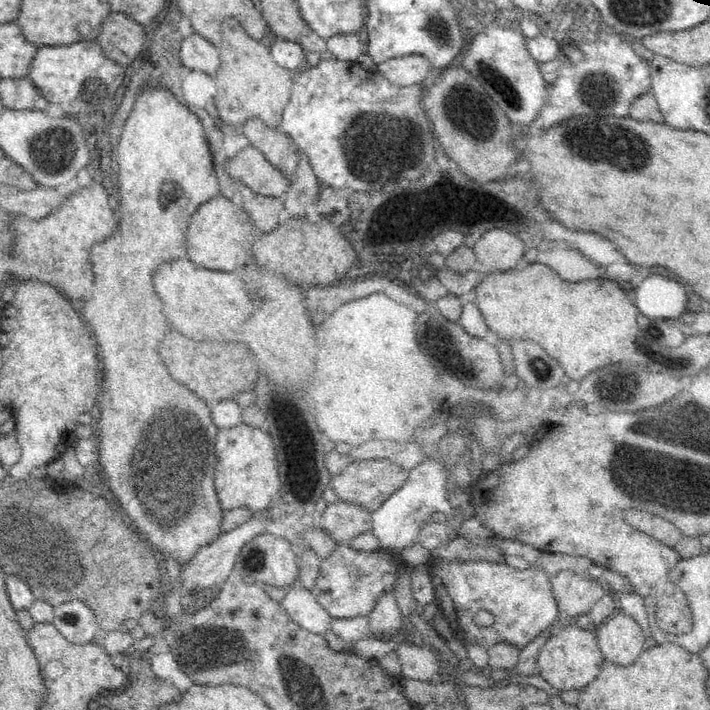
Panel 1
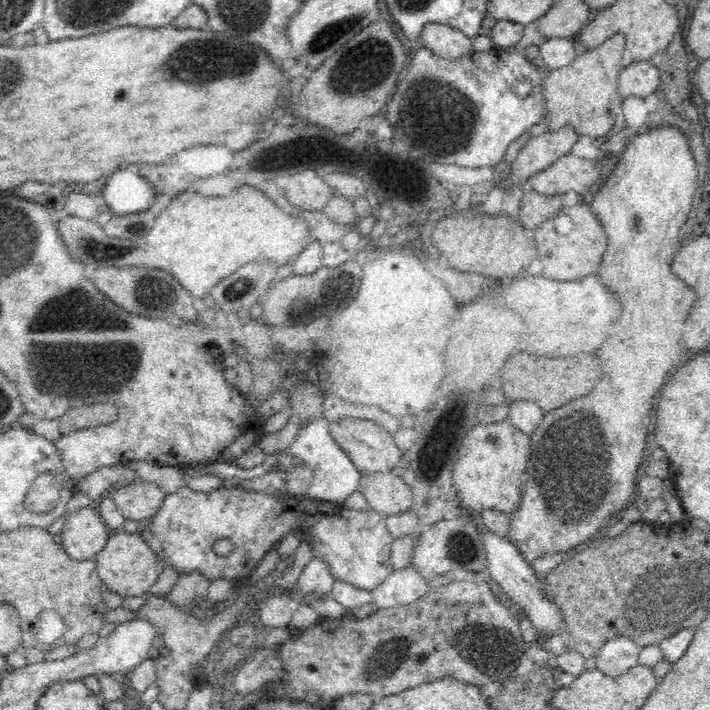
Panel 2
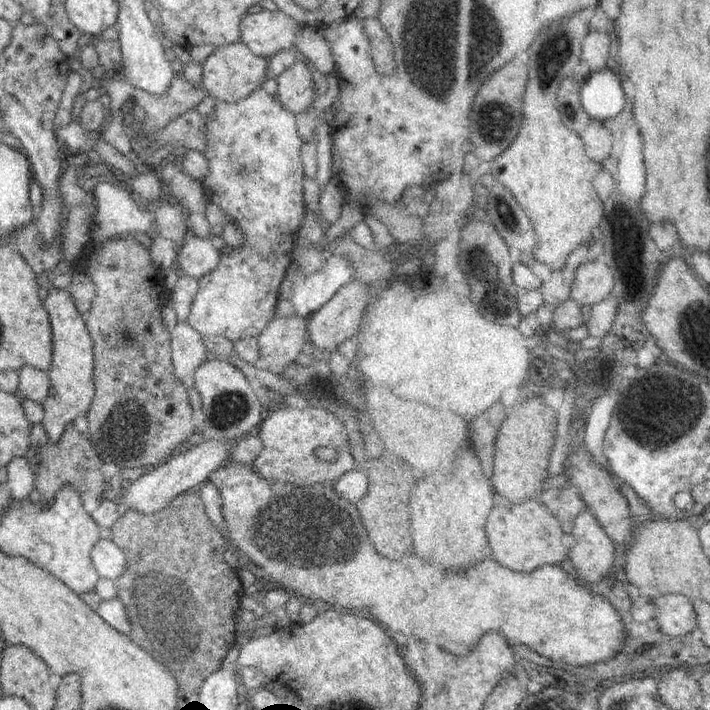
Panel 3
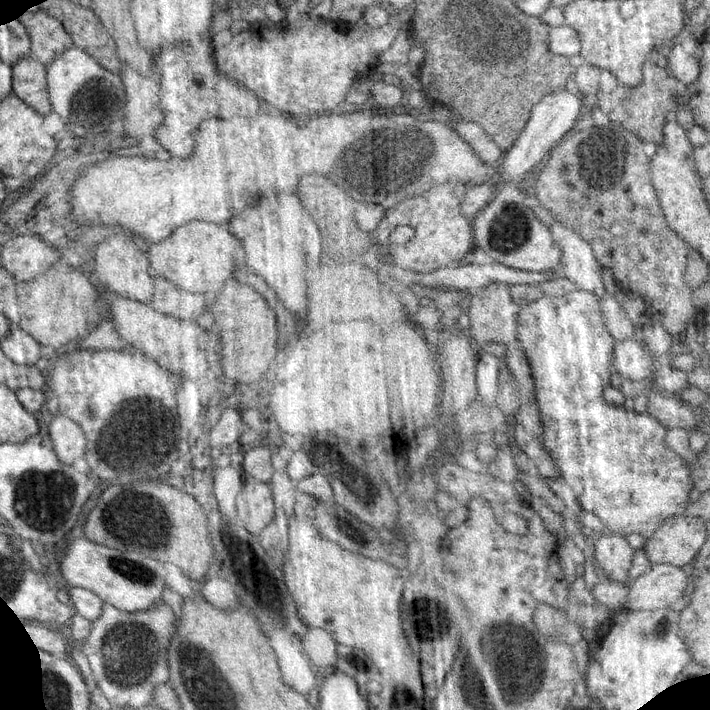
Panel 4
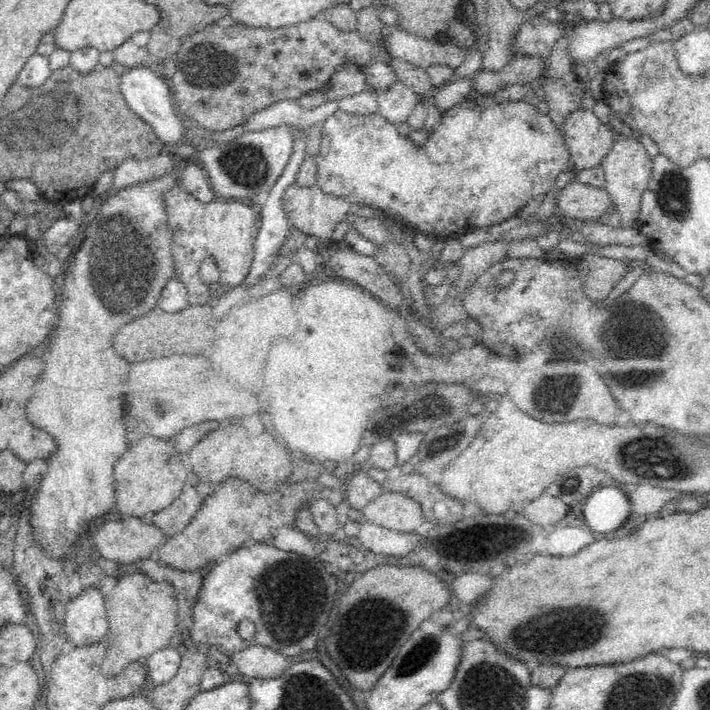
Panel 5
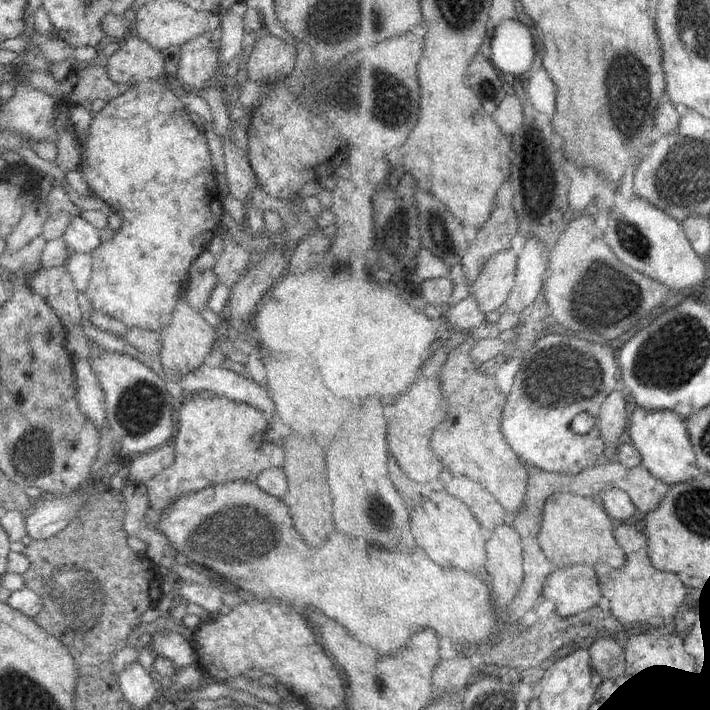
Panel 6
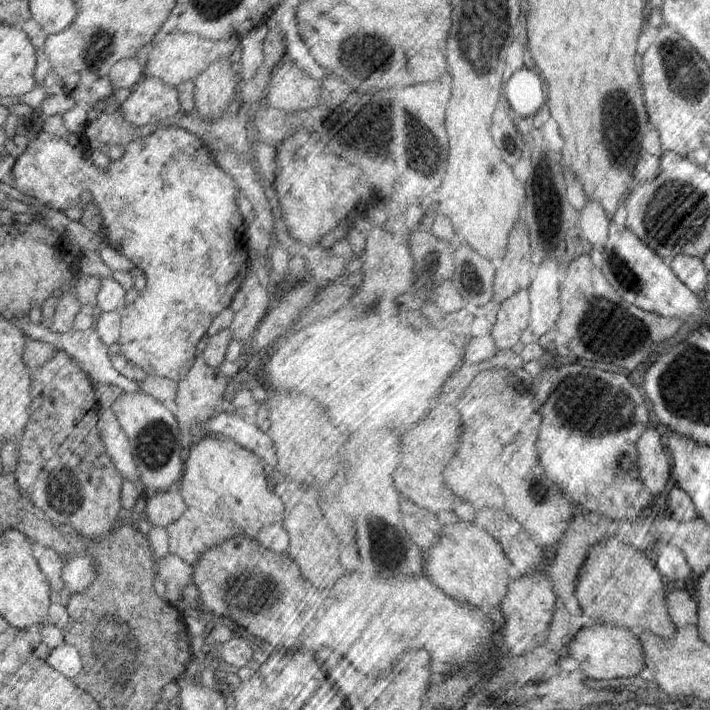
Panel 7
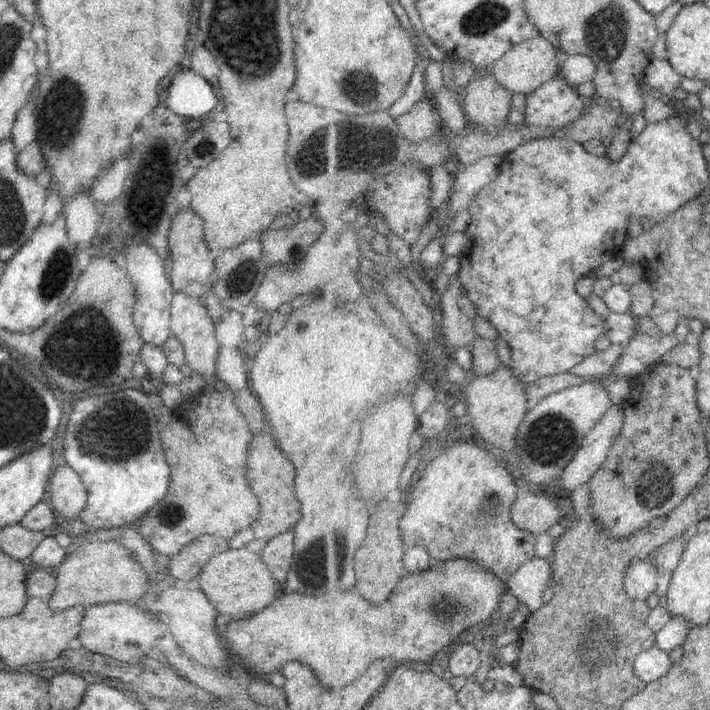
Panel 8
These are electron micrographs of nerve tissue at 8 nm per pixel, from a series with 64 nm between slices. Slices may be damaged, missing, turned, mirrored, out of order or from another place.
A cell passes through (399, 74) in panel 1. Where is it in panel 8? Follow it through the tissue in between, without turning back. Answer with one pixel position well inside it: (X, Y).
(64, 495)

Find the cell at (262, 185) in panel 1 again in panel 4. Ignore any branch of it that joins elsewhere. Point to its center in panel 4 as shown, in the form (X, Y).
(118, 267)

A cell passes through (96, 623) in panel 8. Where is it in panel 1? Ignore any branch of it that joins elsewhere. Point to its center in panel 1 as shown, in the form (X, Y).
(196, 50)

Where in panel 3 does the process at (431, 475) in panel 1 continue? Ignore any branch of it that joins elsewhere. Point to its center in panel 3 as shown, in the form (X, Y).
(309, 294)

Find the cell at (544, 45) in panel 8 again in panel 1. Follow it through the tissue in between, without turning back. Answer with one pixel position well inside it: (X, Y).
(619, 639)

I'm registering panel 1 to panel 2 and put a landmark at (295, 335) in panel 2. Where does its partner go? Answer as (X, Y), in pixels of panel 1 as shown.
(469, 394)

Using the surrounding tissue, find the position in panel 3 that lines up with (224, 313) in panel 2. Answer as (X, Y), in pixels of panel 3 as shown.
(477, 189)

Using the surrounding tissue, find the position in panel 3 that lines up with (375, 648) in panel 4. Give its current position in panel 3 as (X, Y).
(550, 120)

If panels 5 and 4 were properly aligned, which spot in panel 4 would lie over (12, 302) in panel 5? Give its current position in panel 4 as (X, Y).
(306, 72)

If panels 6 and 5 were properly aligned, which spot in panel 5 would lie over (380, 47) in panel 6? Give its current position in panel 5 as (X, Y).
(605, 379)

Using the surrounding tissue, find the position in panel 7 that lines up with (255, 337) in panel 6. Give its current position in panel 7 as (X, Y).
(264, 383)

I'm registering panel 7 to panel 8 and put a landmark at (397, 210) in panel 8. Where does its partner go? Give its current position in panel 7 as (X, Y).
(320, 203)

